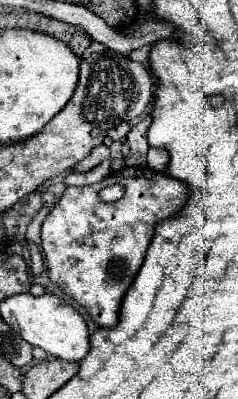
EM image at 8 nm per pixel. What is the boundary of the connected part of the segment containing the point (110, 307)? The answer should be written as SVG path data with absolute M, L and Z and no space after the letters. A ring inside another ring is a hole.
M148 166L124 168L120 172L106 176L98 184L90 184L90 186L82 186L82 188L68 186L66 192L62 194L60 202L50 210L50 214L46 216L46 220L42 224L42 250L46 256L50 280L58 288L62 288L64 294L68 294L76 302L80 302L90 312L90 316L94 318L94 322L98 326L106 326L106 328L114 326L118 322L118 310L120 310L122 298L124 298L126 290L132 286L132 282L144 262L148 244L152 242L154 222L176 216L180 212L180 208L184 206L186 198L188 198L188 190L186 190L184 182L178 182L162 172L150 170ZM112 184L122 184L126 188L126 192L118 202L106 204L98 198L98 192Z

